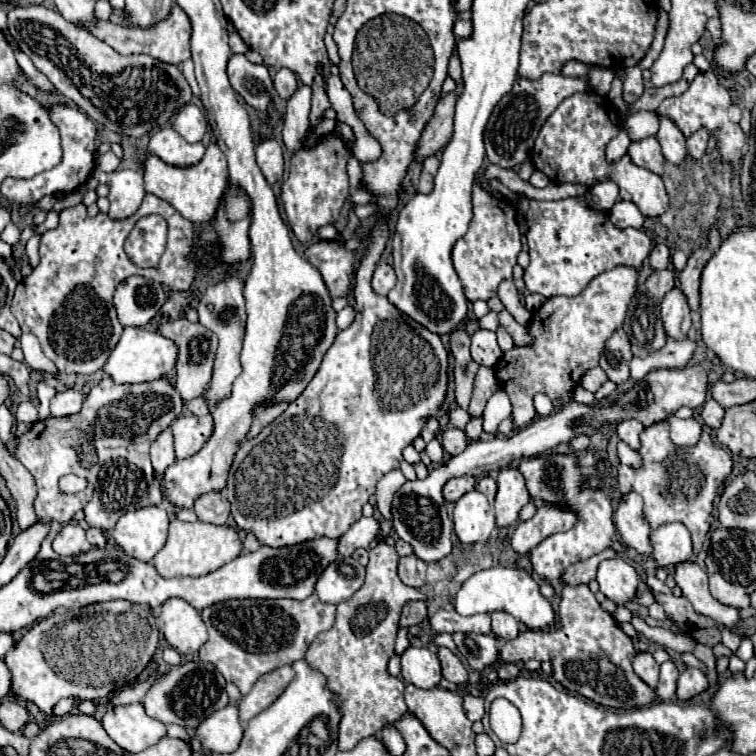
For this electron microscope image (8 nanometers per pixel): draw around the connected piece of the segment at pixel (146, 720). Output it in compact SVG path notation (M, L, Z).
M141 702L109 708L101 722L105 732L127 752L141 752L167 734L167 726L147 716Z

